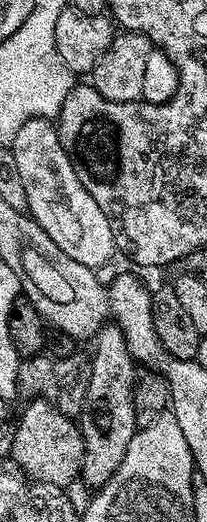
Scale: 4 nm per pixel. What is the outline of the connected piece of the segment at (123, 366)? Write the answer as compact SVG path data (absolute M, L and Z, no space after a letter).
M115 323L101 325L94 338L96 350L90 353L88 371L88 390L84 400L78 424L84 437L84 462L80 468L80 477L88 485L105 485L118 471L130 439L137 431L134 403L132 402L132 384L136 378L137 362L132 362L133 346L126 343L126 335Z

